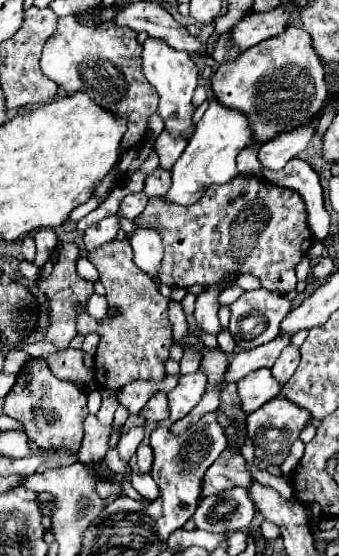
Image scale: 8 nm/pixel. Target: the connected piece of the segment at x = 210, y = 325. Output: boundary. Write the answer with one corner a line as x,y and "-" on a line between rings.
224,276
218,284
210,286
204,294
198,296
196,300
196,310
194,310
194,318
198,322
198,328
206,334
212,334
212,336
218,336
218,332
222,332
222,324
218,320
218,294
220,294
220,288
224,286
224,282
230,282
234,276

